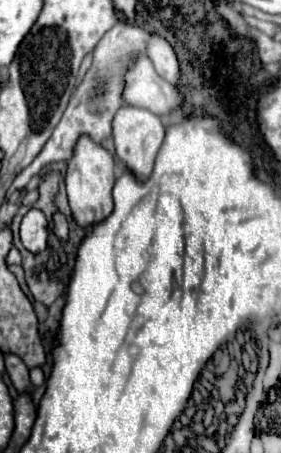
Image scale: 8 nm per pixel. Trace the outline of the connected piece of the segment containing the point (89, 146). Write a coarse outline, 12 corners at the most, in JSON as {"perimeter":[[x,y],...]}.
{"perimeter":[[81,135],[67,161],[73,219],[103,221],[115,183],[113,155]]}

